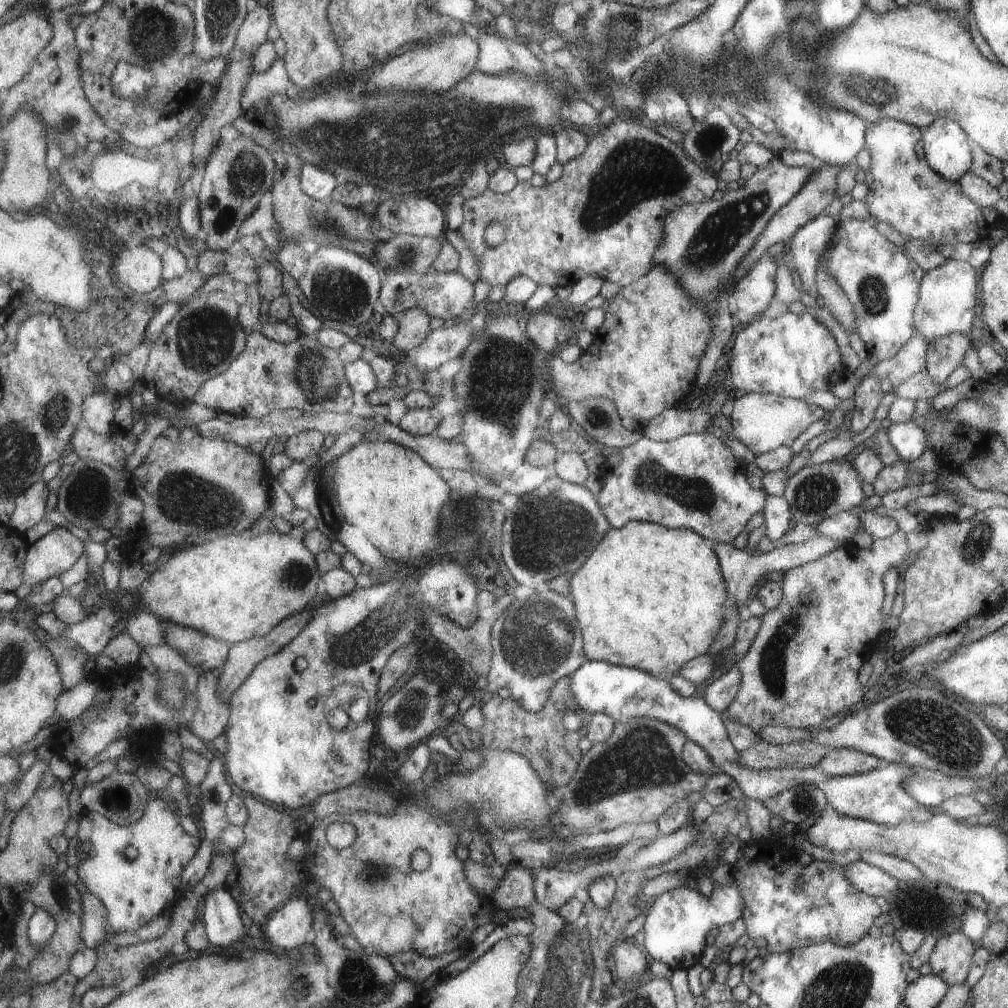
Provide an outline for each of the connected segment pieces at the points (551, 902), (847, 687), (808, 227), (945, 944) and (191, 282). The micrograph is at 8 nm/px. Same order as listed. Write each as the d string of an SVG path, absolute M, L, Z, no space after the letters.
M597 862L593 866L582 868L579 872L566 871L557 867L542 866L533 871L536 900L544 907L556 911L562 907L577 890L590 886L603 878L613 874L615 862Z
M898 528L885 538L872 539L870 548L861 548L850 543L844 546L837 546L837 548L831 552L815 560L810 560L796 567L787 569L785 576L783 576L780 581L782 584L782 597L779 604L773 610L767 611L761 616L760 619L762 623L760 624L757 634L753 637L747 652L745 652L740 659L737 659L734 664L740 674L739 688L735 693L734 699L725 707L722 714L727 719L749 727L756 733L765 725L779 725L796 729L813 729L828 718L839 714L841 711L847 713L858 707L863 695L863 686L857 682L857 670L859 666L866 662L867 658L871 656L874 645L877 644L881 634L887 633L885 630L889 630L889 633L891 633L893 626L898 622L898 619L895 620L895 617L891 616L891 614L889 614L889 616L883 616L883 614L879 612L879 608L881 608L881 598L883 598L884 594L882 578L891 567L901 568L901 566L904 565L906 554L909 552L911 551L907 548L907 543L905 543L905 533Z
M823 212L813 220L803 225L786 243L786 249L791 254L793 270L801 282L801 292L815 298L814 276L820 255L828 244L828 238L836 227L832 217Z
M962 932L945 933L929 953L930 973L948 986L961 984L966 979L972 953L972 942Z
M198 268L185 271L179 278L162 282L162 296L165 303L185 301L193 296L206 282L207 276Z

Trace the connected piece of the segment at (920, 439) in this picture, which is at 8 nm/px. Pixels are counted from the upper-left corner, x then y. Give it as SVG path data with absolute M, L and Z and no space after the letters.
M912 421L892 423L886 429L886 439L905 464L926 450L925 433Z

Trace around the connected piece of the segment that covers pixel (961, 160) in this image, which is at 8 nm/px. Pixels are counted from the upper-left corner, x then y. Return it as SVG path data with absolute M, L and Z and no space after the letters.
M937 118L923 129L920 141L924 161L945 180L958 181L968 171L971 142L955 122Z

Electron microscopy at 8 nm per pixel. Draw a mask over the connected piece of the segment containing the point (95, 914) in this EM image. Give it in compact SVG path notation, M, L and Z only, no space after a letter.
M88 890L82 895L84 910L84 925L82 937L84 946L96 949L107 938L107 909L103 901Z

